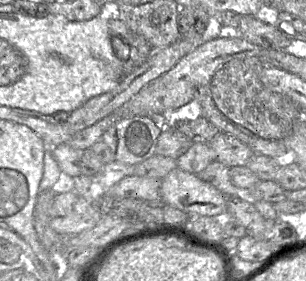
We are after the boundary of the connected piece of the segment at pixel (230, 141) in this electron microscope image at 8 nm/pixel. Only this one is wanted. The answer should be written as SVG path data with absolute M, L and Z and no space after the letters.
M219 132L207 143L216 153L216 161L227 167L246 166L255 154L245 143L232 135Z

